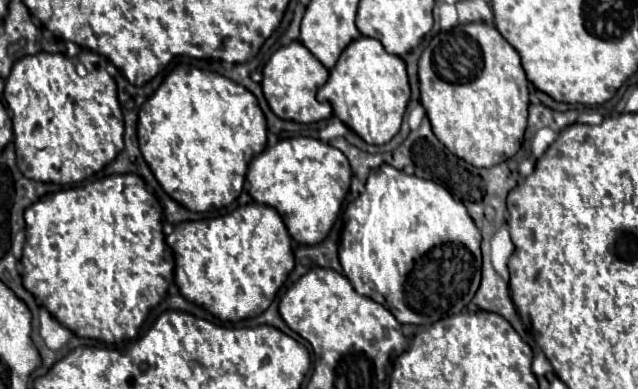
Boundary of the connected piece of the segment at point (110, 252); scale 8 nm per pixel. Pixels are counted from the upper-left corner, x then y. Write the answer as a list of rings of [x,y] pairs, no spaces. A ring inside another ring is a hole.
[[[113,174],[113,176],[107,176],[103,180],[95,180],[87,186],[69,188],[69,190],[61,190],[61,192],[45,196],[45,198],[39,198],[33,206],[29,206],[25,210],[27,242],[25,242],[23,258],[21,258],[21,264],[25,268],[23,270],[23,286],[49,310],[49,314],[53,314],[53,318],[57,318],[61,322],[61,326],[69,328],[79,338],[91,338],[91,340],[99,340],[99,342],[105,342],[105,344],[119,344],[119,342],[135,338],[143,320],[147,318],[149,310],[163,300],[169,284],[173,282],[175,262],[173,262],[173,254],[167,254],[161,216],[163,216],[163,210],[161,210],[159,202],[155,200],[153,194],[147,192],[143,178],[137,176],[137,174]]]

